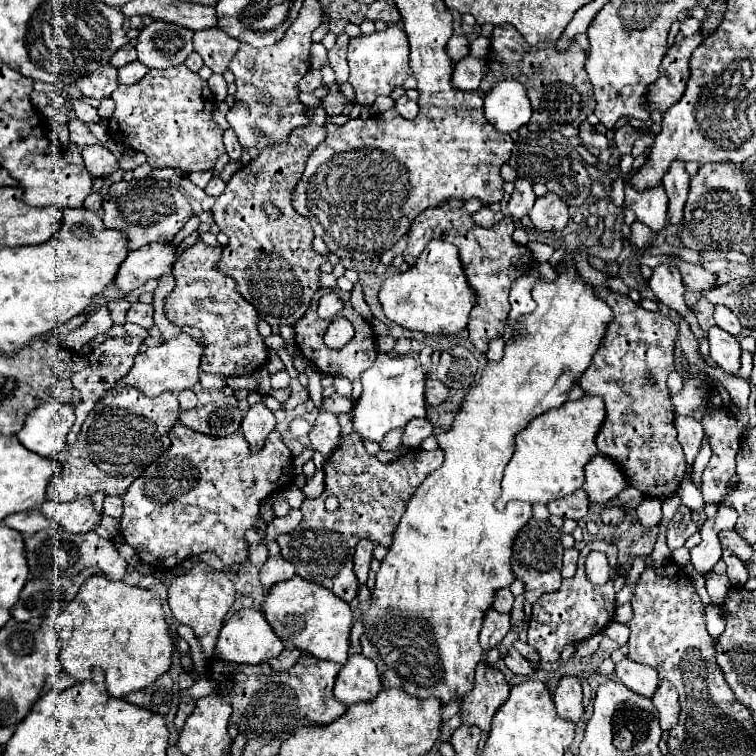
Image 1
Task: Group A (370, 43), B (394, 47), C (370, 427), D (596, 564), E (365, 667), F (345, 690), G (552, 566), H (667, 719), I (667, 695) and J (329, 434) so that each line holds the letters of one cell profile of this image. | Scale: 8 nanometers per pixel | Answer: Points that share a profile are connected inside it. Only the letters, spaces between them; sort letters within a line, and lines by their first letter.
A B
C
D
E F
G
H I
J

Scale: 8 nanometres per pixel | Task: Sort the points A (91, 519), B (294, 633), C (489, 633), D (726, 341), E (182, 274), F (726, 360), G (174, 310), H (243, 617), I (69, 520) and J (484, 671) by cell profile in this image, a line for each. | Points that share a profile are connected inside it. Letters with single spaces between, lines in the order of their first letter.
A I
B
C
D F
E G
H
J

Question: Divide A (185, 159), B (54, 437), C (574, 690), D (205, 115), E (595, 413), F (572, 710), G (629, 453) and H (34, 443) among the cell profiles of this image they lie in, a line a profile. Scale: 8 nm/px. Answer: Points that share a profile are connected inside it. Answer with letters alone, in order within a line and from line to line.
A D
B H
C F
E
G

